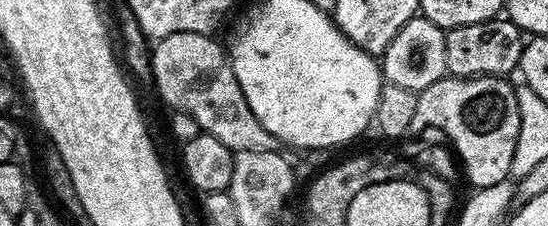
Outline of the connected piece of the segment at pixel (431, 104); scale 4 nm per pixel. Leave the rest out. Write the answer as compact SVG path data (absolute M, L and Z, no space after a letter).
M475 75L472 79L444 77L418 92L417 113L413 113L411 131L417 133L426 127L443 131L448 139L446 142L453 148L462 170L467 170L467 179L475 189L497 185L511 173L521 113L517 109L515 87L507 82L506 78L497 75Z

